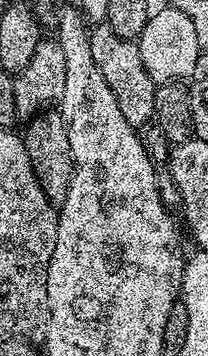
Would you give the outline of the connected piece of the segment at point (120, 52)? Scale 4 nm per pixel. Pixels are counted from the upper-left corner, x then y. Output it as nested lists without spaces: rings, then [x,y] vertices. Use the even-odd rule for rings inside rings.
[[[97,23],[88,33],[90,51],[94,54],[94,62],[98,62],[98,70],[102,70],[102,78],[106,78],[106,86],[118,98],[118,107],[134,129],[143,129],[155,117],[154,94],[157,81],[150,78],[146,66],[142,62],[142,54],[137,41],[118,38],[114,30],[106,23]]]

